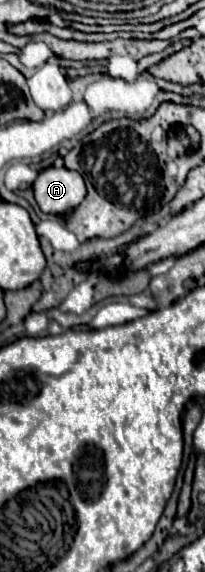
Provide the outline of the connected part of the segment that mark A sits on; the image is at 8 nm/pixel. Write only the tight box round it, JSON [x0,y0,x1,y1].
[32,166,86,216]

